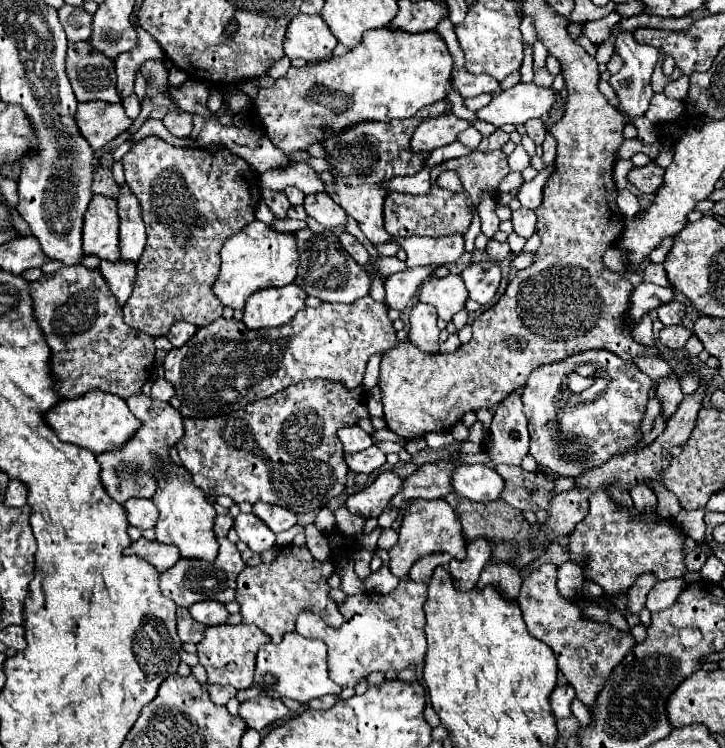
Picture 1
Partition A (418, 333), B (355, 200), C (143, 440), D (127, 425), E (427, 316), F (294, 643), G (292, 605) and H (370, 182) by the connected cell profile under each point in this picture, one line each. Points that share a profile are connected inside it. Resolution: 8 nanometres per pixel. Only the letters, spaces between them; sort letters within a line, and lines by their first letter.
A E
B H
C
D
F
G

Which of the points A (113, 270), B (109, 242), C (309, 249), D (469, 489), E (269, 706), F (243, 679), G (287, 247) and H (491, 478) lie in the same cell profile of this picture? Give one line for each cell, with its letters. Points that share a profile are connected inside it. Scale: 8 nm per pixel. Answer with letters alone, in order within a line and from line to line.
A
B
C
D H
E
F
G

